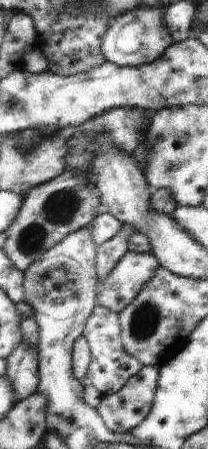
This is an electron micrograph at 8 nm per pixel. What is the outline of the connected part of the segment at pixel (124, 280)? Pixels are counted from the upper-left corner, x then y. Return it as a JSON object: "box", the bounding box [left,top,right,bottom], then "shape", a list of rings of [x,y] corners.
{"box":[96,251,160,313],"shape":[[[127,251],[117,264],[99,281],[96,286],[97,305],[104,306],[109,310],[120,313],[141,292],[148,280],[153,278],[160,264],[155,256],[149,253],[134,253]]]}

